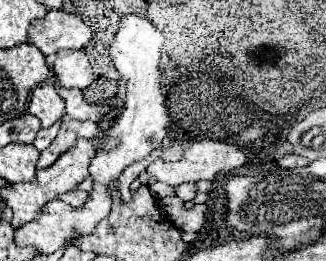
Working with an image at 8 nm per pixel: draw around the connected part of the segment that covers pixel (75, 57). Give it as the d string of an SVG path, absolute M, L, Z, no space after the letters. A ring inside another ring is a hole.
M59 50L53 72L63 88L85 90L93 82L93 68L83 50Z

